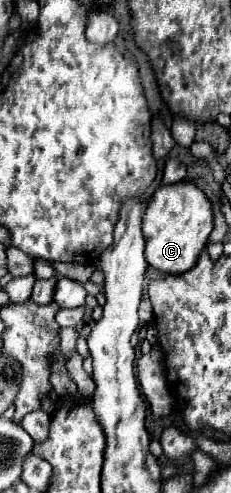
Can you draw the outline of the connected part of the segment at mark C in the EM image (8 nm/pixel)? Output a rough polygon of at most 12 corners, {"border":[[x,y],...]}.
{"border":[[192,182],[160,186],[142,218],[146,260],[194,268],[212,208]]}

